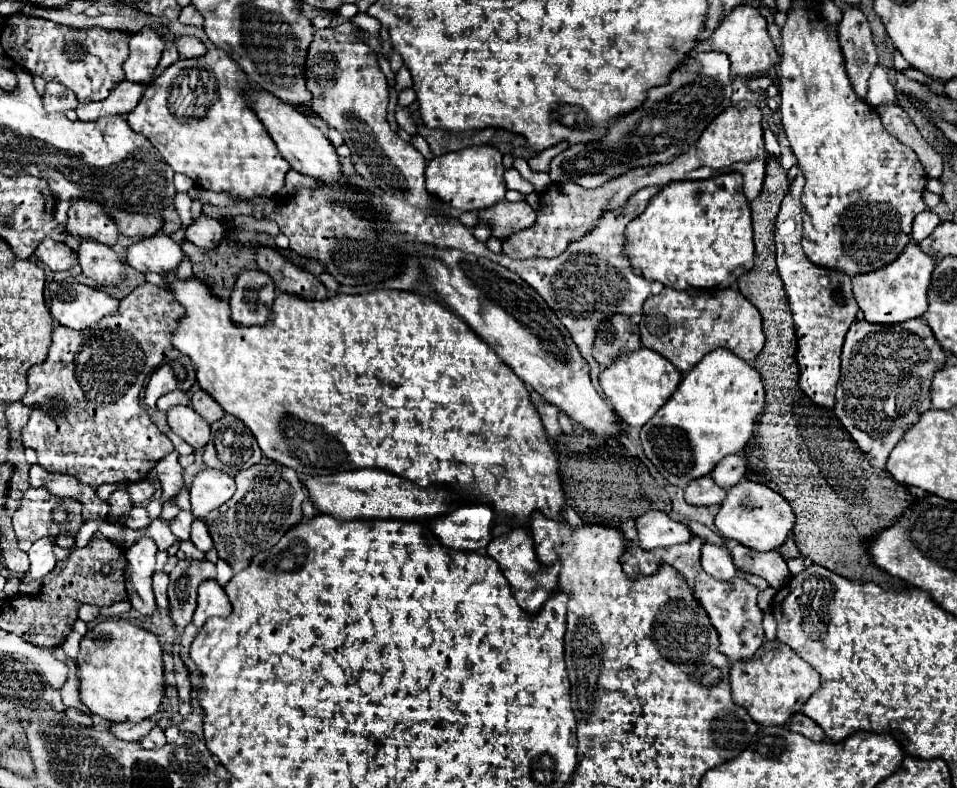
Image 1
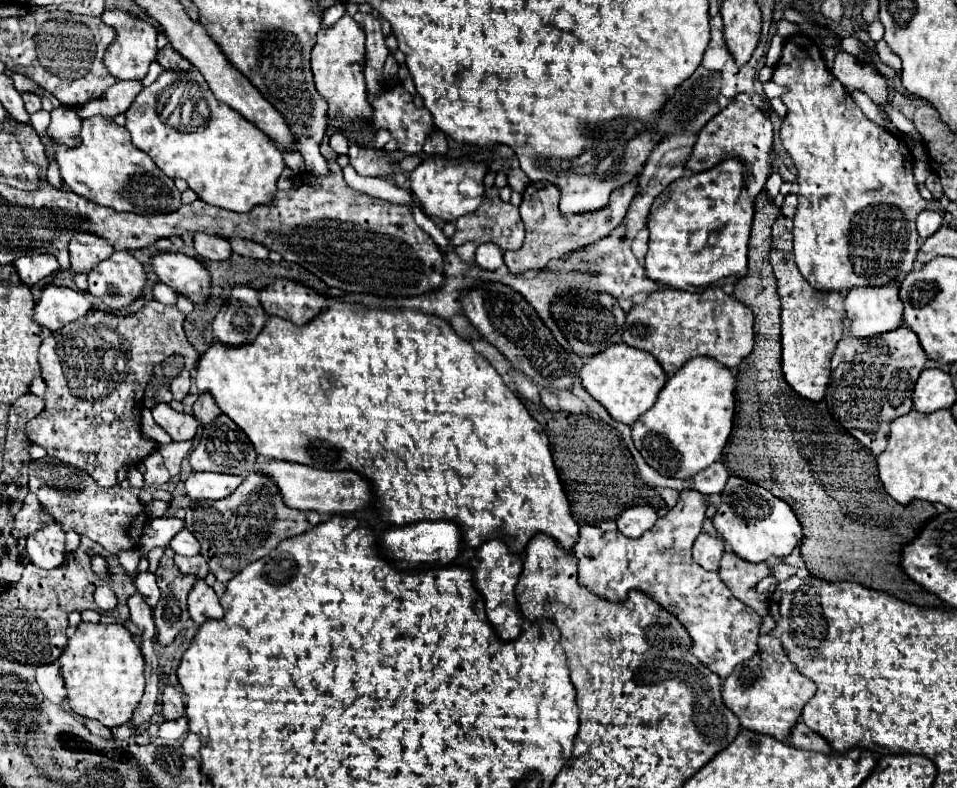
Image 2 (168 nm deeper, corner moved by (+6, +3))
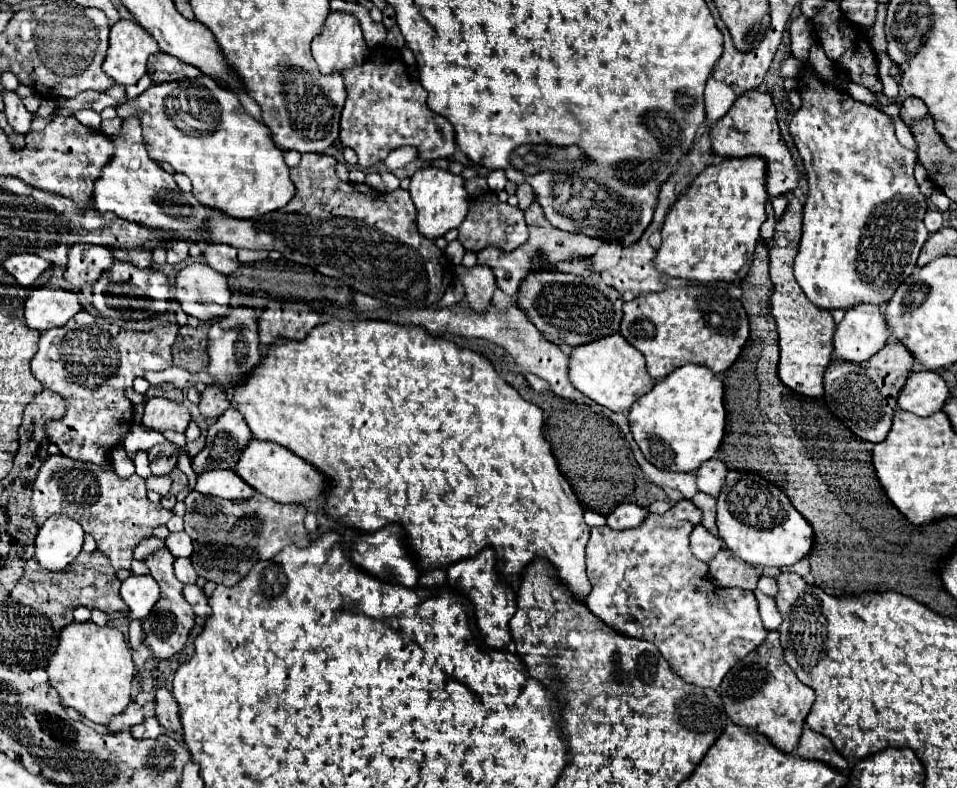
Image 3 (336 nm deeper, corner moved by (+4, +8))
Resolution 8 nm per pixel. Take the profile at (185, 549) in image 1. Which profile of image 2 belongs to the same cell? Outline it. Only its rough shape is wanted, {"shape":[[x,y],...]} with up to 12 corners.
{"shape":[[173,557],[181,573],[203,579],[209,573],[205,557]]}

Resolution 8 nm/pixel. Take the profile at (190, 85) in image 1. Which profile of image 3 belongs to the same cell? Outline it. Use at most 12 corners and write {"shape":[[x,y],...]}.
{"shape":[[209,76],[117,106],[193,196],[253,220],[295,196],[283,152]]}

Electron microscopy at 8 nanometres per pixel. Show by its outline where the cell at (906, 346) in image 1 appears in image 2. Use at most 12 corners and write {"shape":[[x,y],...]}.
{"shape":[[907,325],[831,359],[827,407],[877,457],[913,411],[925,351]]}

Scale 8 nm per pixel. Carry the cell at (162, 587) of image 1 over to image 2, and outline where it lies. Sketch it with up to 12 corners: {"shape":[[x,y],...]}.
{"shape":[[149,571],[139,573],[135,587],[149,607],[159,601],[157,577]]}

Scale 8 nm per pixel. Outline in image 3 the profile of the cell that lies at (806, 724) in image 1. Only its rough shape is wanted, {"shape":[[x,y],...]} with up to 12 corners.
{"shape":[[805,728],[797,756],[847,772],[847,760],[831,740]]}

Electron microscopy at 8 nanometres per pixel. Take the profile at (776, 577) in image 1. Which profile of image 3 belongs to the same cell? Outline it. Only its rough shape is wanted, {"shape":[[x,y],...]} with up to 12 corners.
{"shape":[[721,550],[707,562],[717,587],[757,588],[755,568]]}

